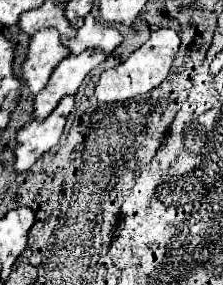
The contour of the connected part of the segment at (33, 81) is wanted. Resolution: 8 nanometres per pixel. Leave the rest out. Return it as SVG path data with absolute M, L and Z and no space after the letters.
M45 28L31 38L27 46L21 82L35 96L47 84L53 68L69 56L69 50L59 42L59 32L55 28Z

